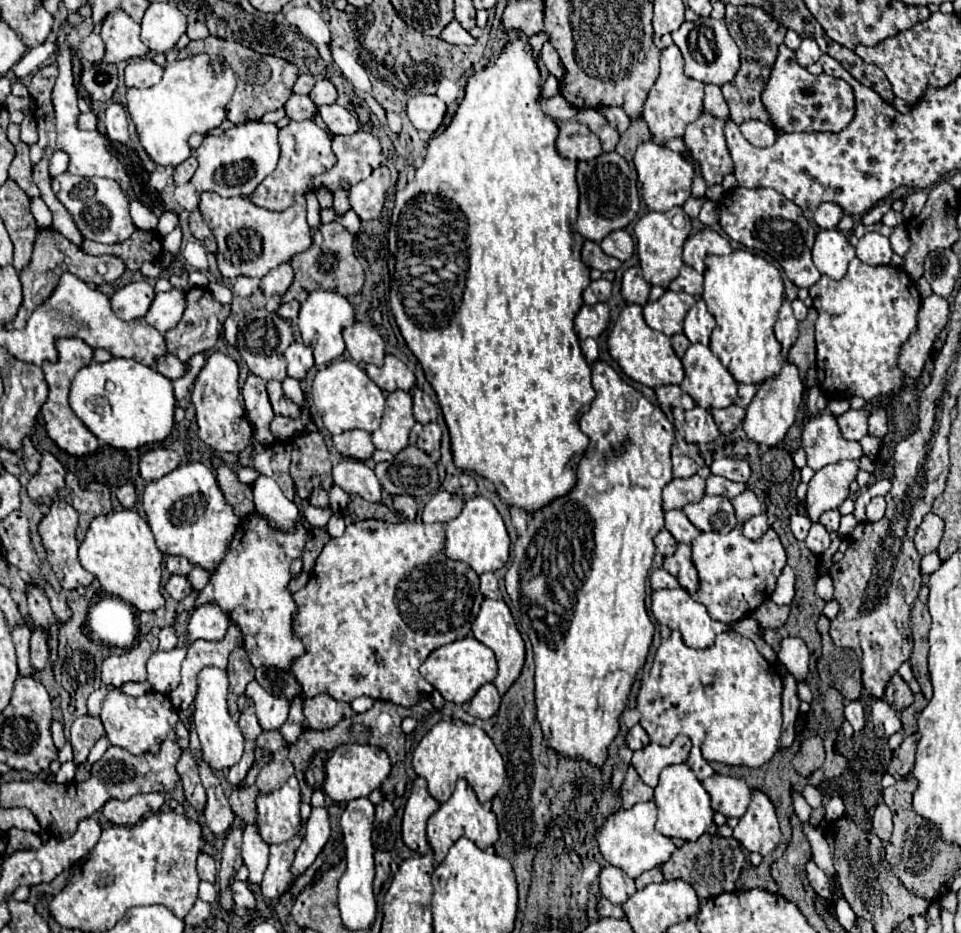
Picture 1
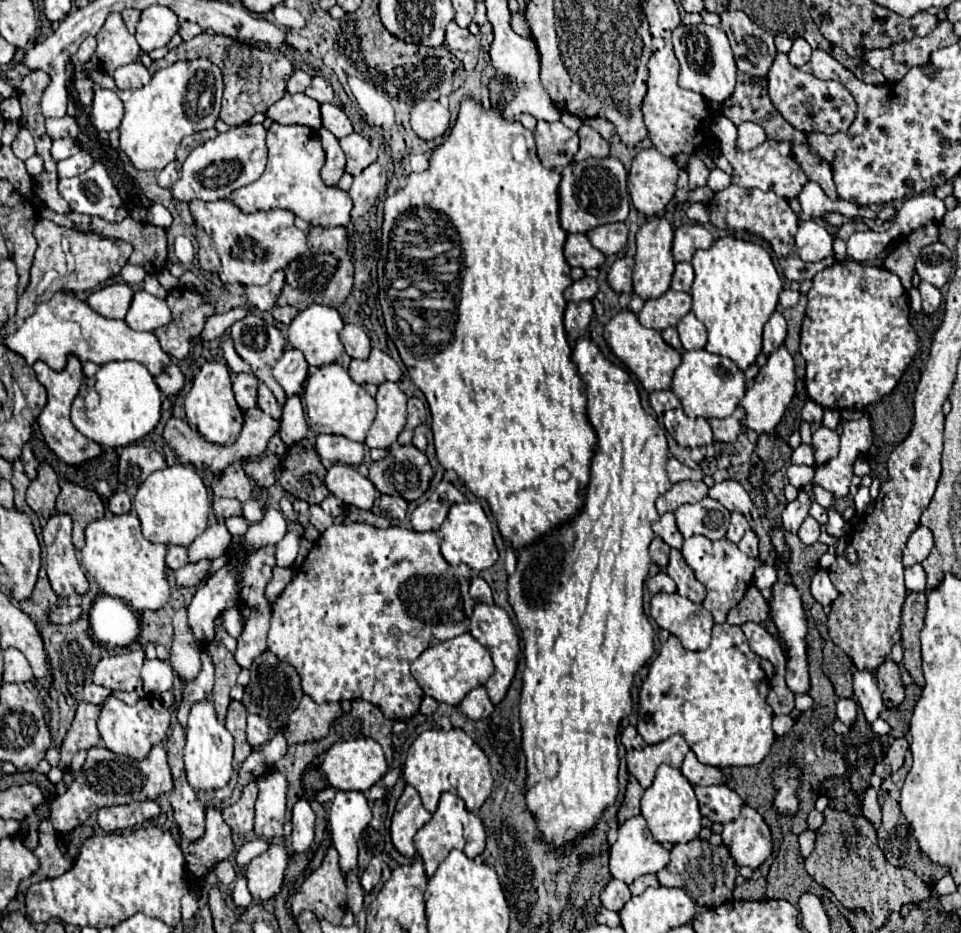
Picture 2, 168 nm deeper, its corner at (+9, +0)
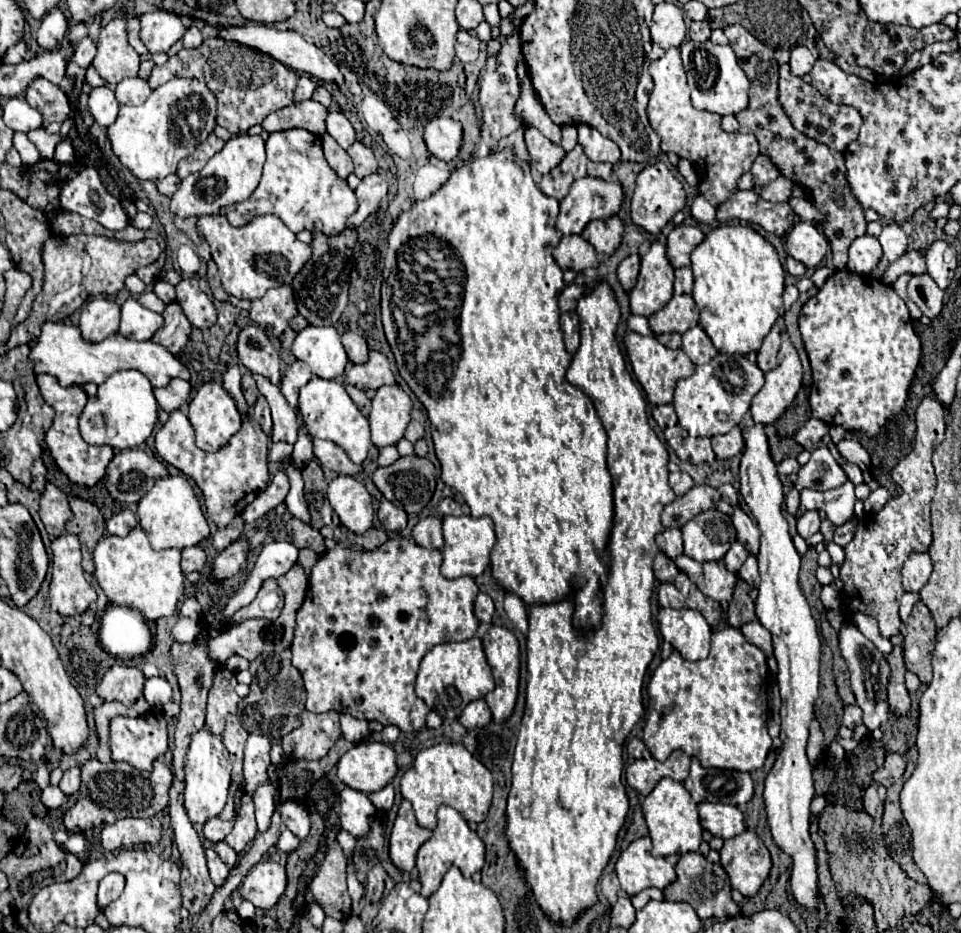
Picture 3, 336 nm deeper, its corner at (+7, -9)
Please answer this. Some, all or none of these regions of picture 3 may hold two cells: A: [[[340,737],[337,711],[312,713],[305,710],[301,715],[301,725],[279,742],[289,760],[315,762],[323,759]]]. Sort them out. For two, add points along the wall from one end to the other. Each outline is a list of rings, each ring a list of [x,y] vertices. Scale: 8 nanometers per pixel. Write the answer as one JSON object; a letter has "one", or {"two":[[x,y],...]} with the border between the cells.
{"A":"one"}

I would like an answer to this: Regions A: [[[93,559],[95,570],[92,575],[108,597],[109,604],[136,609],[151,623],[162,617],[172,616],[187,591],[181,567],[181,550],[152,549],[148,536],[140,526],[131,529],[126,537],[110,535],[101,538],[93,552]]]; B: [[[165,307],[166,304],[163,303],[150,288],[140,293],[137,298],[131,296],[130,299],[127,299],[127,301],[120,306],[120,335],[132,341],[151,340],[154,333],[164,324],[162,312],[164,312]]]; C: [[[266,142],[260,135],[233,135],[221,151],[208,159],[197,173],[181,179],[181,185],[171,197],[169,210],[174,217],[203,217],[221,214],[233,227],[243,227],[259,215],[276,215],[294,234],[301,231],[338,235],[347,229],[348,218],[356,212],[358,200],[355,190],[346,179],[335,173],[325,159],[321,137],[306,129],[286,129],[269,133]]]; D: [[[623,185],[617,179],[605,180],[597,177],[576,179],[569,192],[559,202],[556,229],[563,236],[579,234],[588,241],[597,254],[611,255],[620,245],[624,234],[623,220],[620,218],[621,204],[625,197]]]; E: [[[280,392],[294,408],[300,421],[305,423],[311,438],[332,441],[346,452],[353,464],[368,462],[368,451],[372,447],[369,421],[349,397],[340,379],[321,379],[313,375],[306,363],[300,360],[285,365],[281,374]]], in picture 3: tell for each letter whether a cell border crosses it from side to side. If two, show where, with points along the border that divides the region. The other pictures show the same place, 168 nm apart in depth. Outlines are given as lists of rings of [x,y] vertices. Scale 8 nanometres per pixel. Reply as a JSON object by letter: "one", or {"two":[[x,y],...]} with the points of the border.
{"A":"one","B":{"two":[[137,298],[141,304],[161,314]]},"C":{"two":[[265,142],[265,160],[257,185],[246,198],[234,204],[224,206],[219,213]]},"D":{"two":[[619,215],[615,213],[610,214],[606,218],[594,218],[583,227],[579,234]]},"E":{"two":[[313,375],[299,389],[297,398],[299,417]]}}

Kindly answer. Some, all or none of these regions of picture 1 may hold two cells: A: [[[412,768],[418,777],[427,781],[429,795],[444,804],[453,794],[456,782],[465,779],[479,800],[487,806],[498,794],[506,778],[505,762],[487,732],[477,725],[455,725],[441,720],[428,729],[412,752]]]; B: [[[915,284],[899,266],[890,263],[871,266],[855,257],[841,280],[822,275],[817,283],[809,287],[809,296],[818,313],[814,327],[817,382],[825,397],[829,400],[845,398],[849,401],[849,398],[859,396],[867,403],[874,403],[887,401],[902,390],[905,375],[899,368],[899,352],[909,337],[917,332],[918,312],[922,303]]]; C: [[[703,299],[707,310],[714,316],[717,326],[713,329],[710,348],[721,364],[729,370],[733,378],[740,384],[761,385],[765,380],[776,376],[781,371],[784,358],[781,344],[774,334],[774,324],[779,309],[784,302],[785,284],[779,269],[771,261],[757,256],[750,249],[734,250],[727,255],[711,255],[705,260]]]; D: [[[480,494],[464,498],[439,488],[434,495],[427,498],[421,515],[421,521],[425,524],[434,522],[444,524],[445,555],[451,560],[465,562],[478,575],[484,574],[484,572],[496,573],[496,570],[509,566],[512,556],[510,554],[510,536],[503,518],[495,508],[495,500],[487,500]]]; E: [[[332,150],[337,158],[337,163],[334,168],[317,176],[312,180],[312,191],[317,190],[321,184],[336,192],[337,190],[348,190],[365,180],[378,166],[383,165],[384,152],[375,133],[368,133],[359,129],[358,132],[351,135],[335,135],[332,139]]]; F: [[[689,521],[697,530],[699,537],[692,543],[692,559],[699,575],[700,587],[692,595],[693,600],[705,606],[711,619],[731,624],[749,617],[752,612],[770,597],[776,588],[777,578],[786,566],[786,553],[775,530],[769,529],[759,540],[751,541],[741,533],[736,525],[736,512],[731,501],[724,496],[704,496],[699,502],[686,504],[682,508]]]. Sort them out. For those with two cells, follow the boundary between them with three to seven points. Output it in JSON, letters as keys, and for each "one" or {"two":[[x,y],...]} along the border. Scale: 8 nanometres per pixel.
{"A":"one","B":"one","C":"one","D":{"two":[[465,498],[460,512],[444,524]]},"E":"one","F":{"two":[[736,527],[733,527],[726,533],[718,531],[702,531],[700,533]]}}

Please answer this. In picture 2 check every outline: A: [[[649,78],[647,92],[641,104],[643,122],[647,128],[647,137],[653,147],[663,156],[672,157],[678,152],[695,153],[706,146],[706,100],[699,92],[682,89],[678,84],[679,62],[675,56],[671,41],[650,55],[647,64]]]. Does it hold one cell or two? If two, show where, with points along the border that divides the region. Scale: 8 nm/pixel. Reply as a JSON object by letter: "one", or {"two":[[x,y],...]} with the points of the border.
{"A":"one"}

